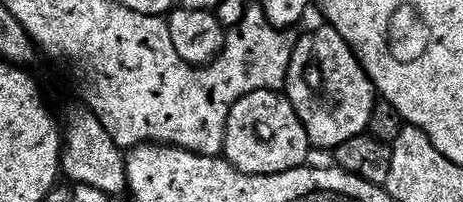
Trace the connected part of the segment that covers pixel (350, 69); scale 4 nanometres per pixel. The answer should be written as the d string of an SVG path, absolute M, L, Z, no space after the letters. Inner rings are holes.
M332 27L324 28L294 44L289 76L285 78L283 89L307 131L310 146L314 150L336 151L347 139L355 139L368 130L375 90L343 35Z

